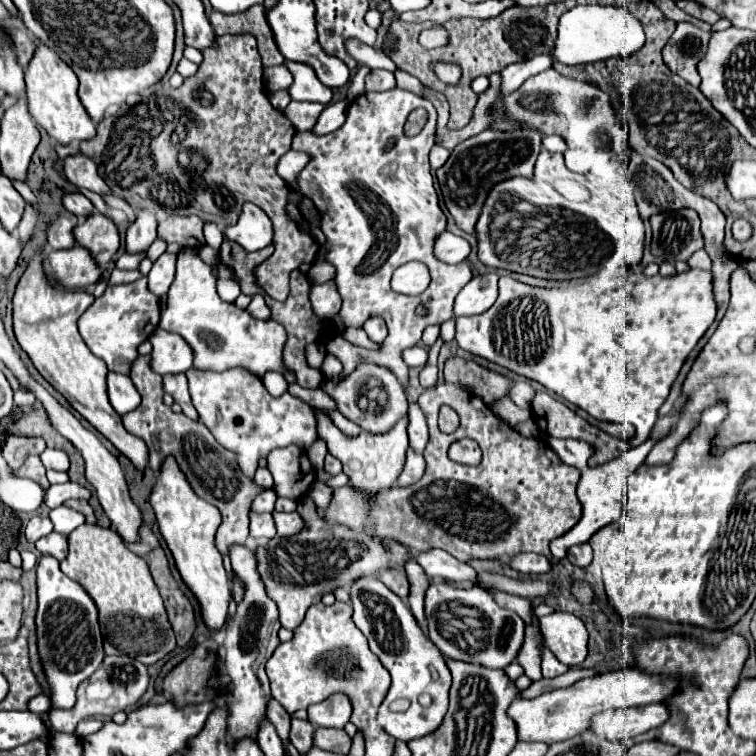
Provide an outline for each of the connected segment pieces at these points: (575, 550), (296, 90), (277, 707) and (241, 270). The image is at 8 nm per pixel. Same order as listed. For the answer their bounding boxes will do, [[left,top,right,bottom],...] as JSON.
[[567,542,593,566],[284,61,331,104],[267,698,291,744],[235,246,273,294]]

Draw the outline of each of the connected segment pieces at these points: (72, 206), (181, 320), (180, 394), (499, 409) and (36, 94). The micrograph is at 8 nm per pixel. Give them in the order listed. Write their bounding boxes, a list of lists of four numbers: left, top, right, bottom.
[[63,192,93,218],[159,248,285,378],[163,374,197,420],[489,394,531,426],[25,40,95,144]]

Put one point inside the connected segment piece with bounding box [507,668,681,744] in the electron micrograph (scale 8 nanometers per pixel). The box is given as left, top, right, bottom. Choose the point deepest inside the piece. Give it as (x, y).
(554, 716)

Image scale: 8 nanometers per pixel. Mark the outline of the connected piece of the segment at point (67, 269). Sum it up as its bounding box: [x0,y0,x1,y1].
[47,246,101,288]

